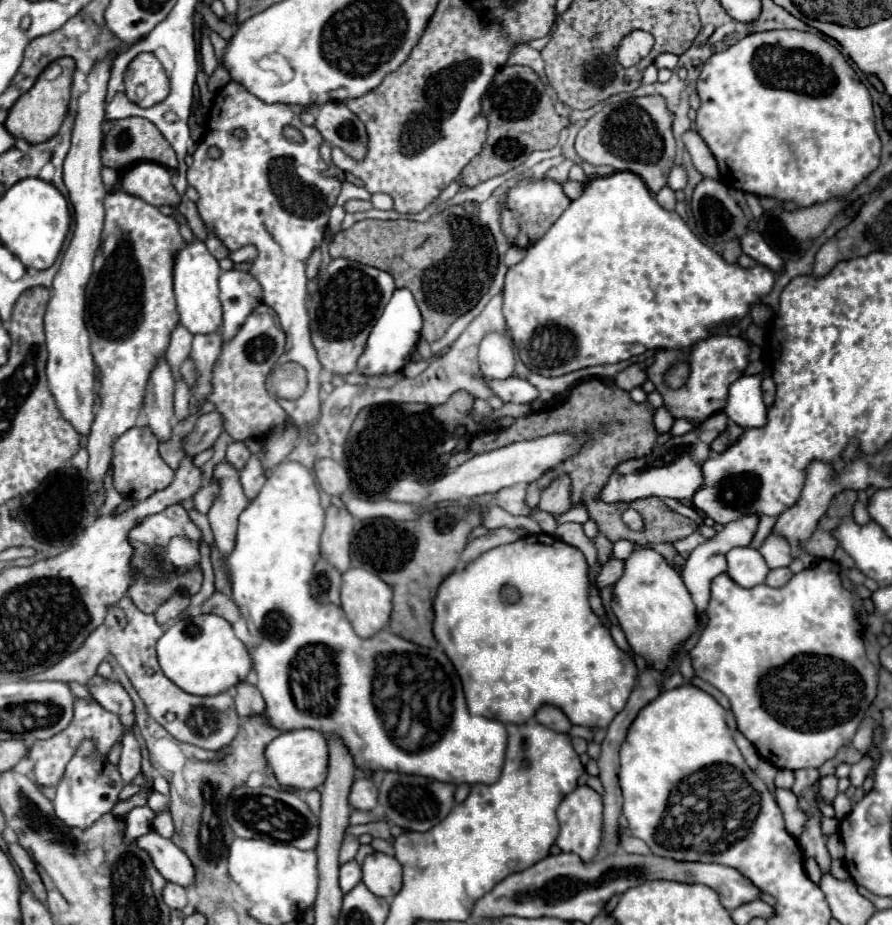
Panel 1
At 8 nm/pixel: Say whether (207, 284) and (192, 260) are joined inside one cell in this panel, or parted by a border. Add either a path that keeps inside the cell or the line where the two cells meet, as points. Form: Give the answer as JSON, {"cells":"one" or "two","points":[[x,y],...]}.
{"cells":"one","points":[[202,271]]}

